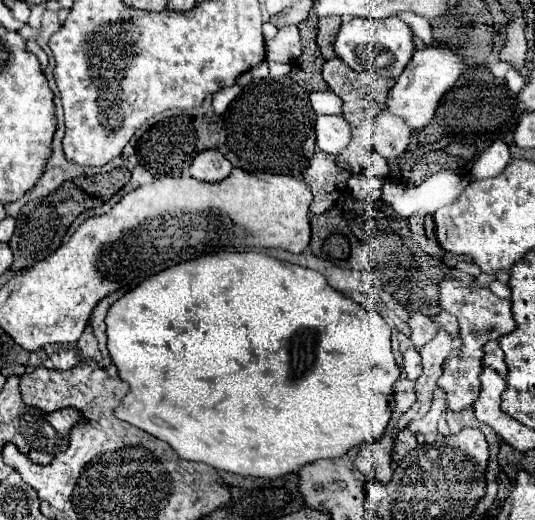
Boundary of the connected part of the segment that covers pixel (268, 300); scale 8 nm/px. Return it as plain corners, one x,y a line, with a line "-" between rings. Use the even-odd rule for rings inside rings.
218,252
212,256
202,256
200,260
188,260
188,264
176,264
176,268
168,268
144,280
144,284
136,286
136,290
130,290
126,296
122,296
108,310
106,326
110,358
118,366
118,376
130,386
128,394
116,408
116,416
164,440
184,460
204,462
218,470
242,476
278,478
322,458
340,458
352,446
380,440
392,416
392,394
400,368
390,350
390,326
384,322
384,318
378,312
366,310
364,306
354,304
352,298
336,292
332,286
328,286
320,272
282,262
260,252

